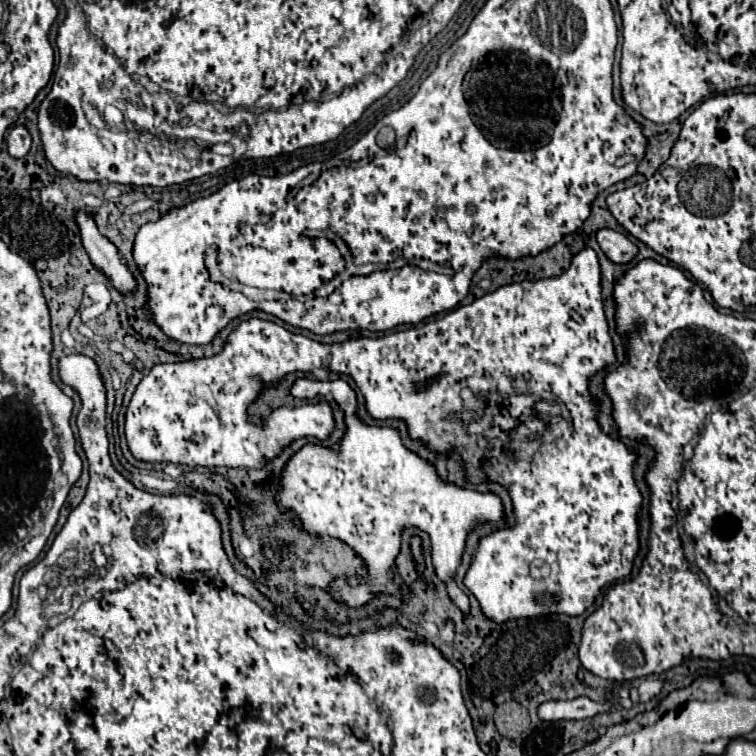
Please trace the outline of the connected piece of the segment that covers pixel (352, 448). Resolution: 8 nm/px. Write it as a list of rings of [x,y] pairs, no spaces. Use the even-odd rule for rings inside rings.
[[[297,378],[293,382],[289,394],[293,398],[301,398],[301,400],[315,398],[315,396],[331,396],[345,414],[345,432],[333,448],[327,448],[321,444],[305,444],[299,452],[295,452],[289,458],[289,462],[279,472],[271,474],[271,482],[269,482],[269,478],[265,482],[261,482],[261,486],[275,490],[275,502],[281,512],[295,512],[295,522],[299,526],[303,526],[303,530],[307,530],[311,536],[339,538],[343,544],[347,544],[355,552],[357,558],[361,558],[365,562],[365,570],[367,570],[365,580],[351,582],[349,578],[339,576],[339,578],[333,578],[325,586],[325,590],[331,594],[331,598],[335,602],[347,604],[349,608],[361,608],[369,600],[373,600],[373,596],[377,596],[377,594],[403,594],[403,592],[407,592],[407,584],[401,580],[395,580],[391,576],[391,572],[395,570],[395,558],[401,552],[403,530],[417,528],[421,532],[427,532],[431,538],[431,562],[433,562],[437,578],[445,584],[451,602],[463,612],[463,616],[469,616],[469,610],[471,610],[469,598],[455,584],[453,576],[455,576],[457,566],[461,564],[467,534],[475,526],[485,524],[485,522],[505,522],[501,498],[493,492],[475,492],[475,490],[459,488],[453,482],[447,484],[437,474],[437,470],[431,462],[423,460],[421,456],[413,454],[411,450],[407,450],[403,446],[397,428],[363,424],[357,418],[355,390],[341,378],[339,380],[325,380],[325,382],[311,380],[311,378]]]

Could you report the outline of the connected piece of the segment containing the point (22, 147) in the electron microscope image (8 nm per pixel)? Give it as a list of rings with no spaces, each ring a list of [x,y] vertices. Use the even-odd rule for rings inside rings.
[[[13,126],[7,136],[7,148],[13,158],[23,158],[31,148],[31,134],[25,126]]]

